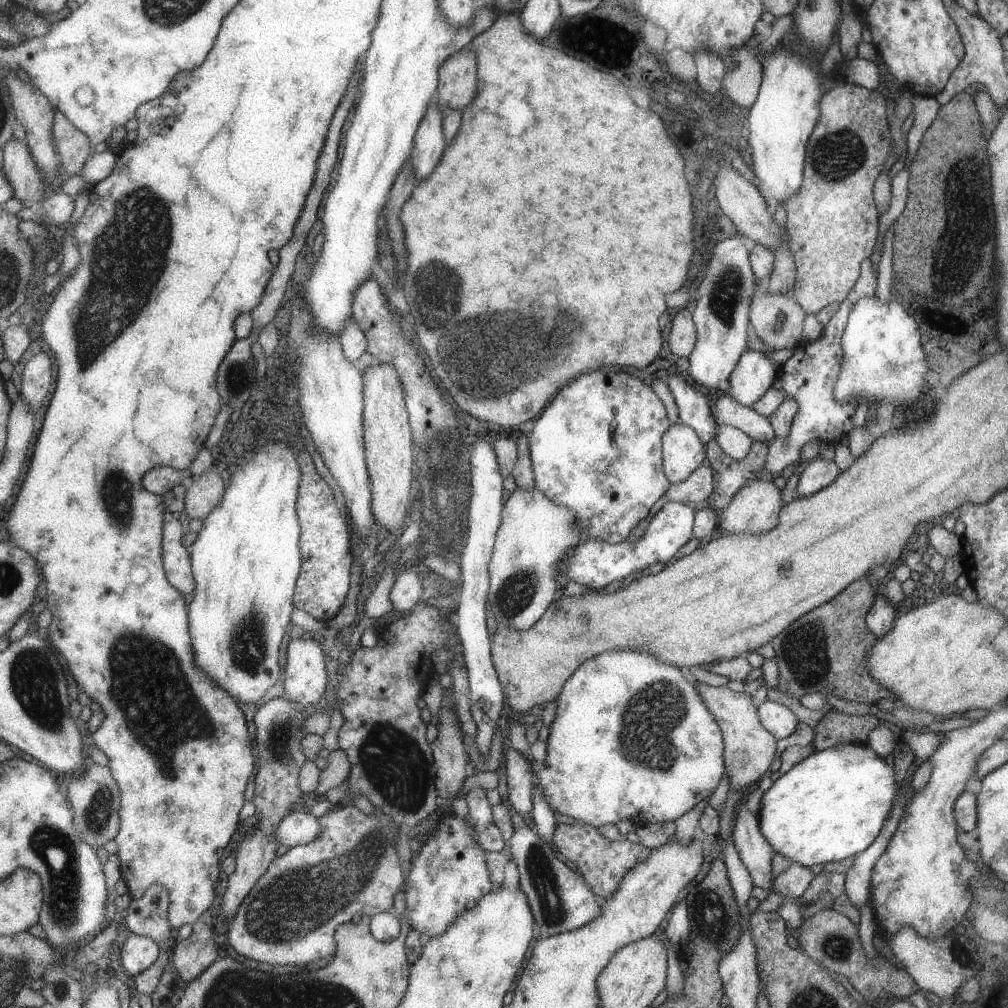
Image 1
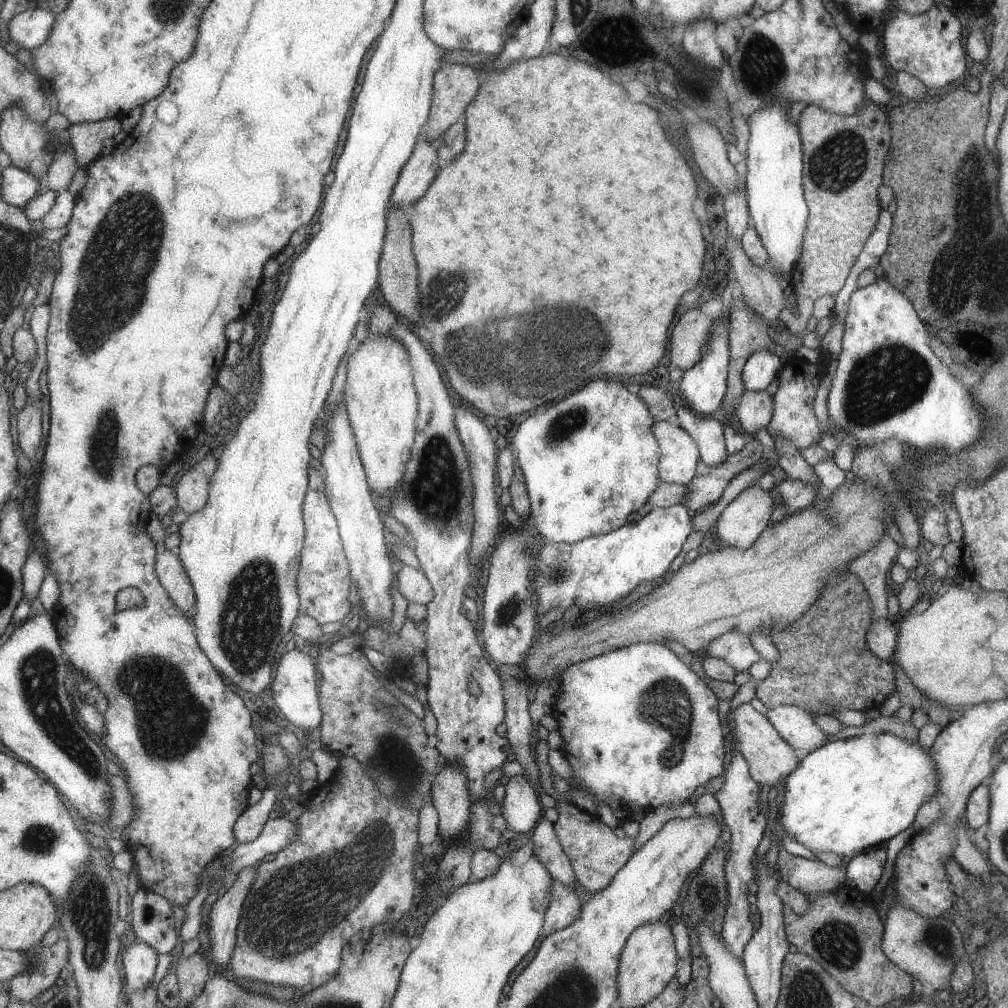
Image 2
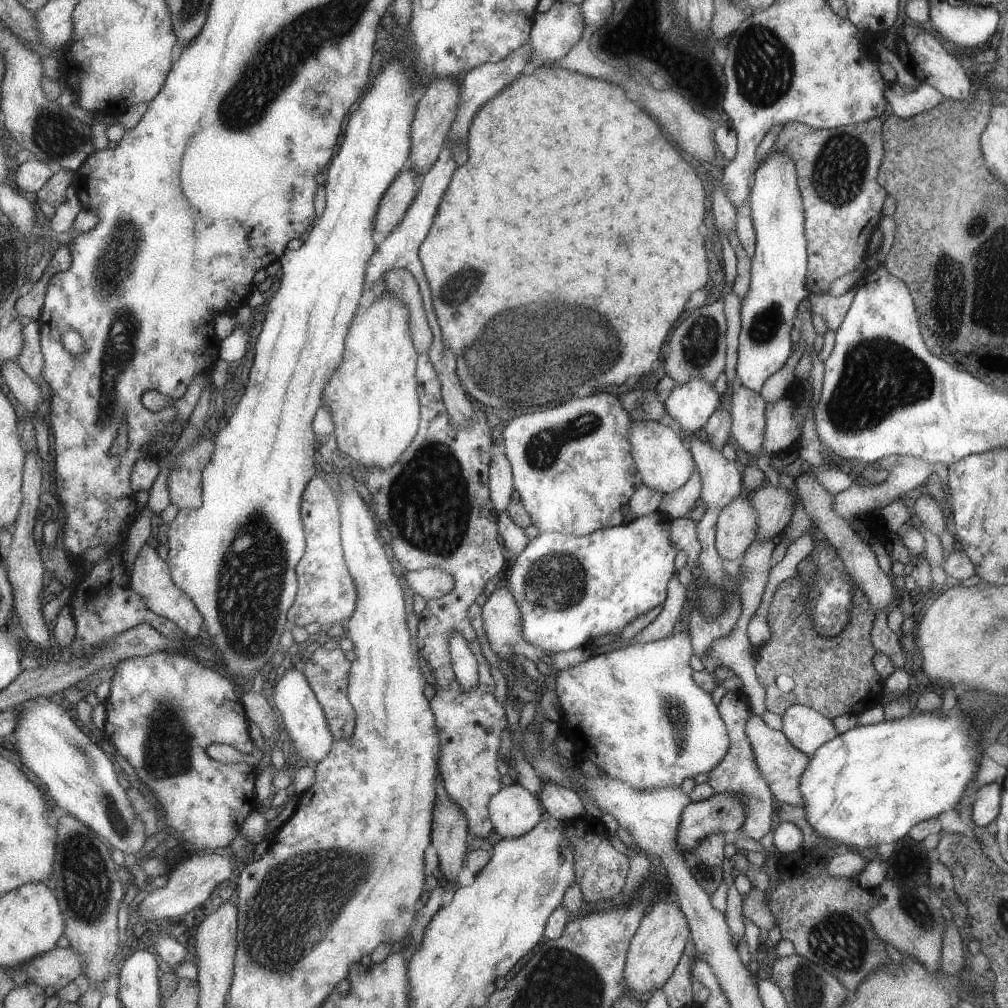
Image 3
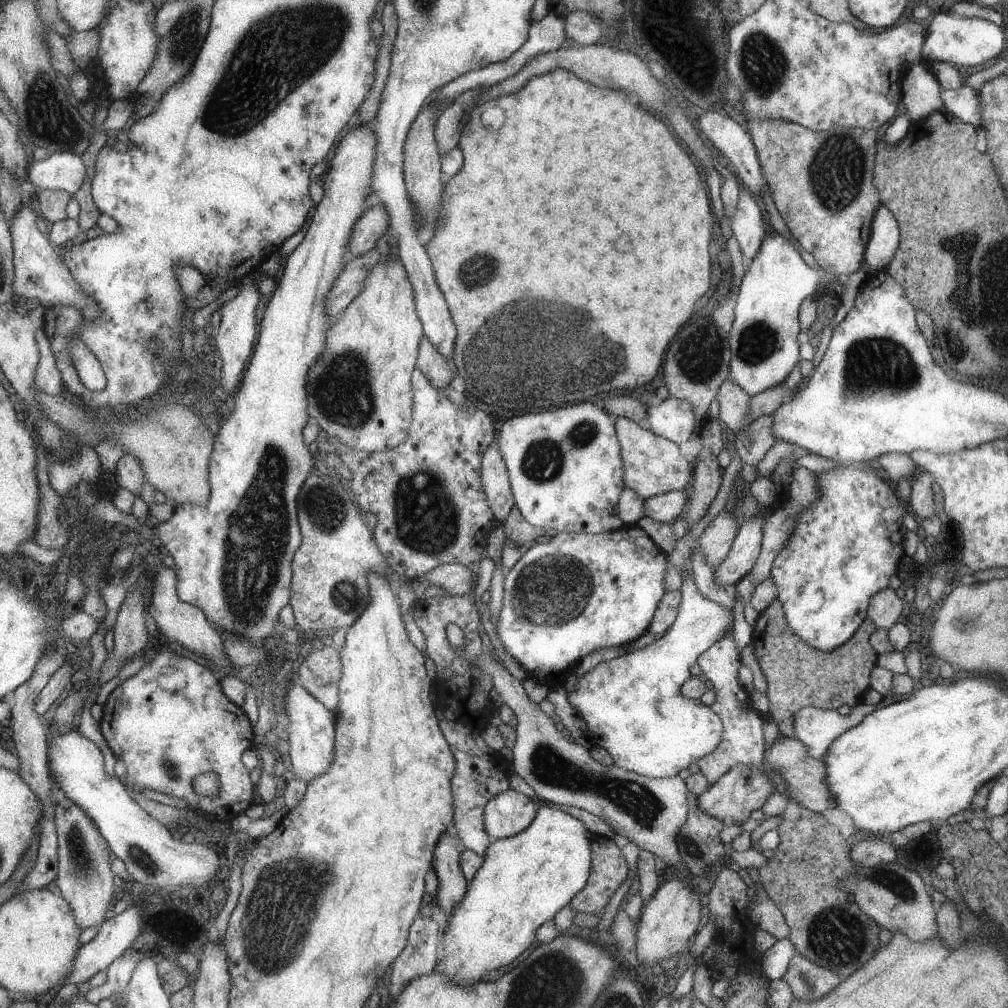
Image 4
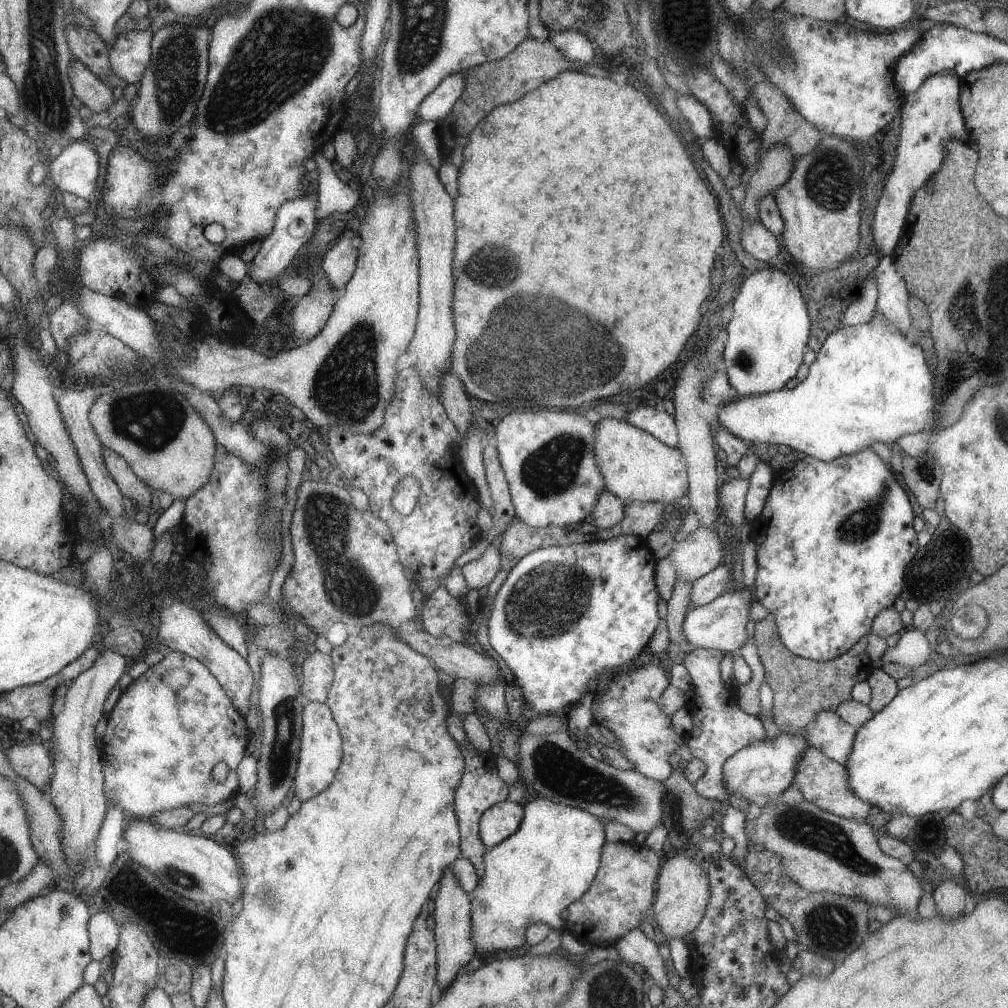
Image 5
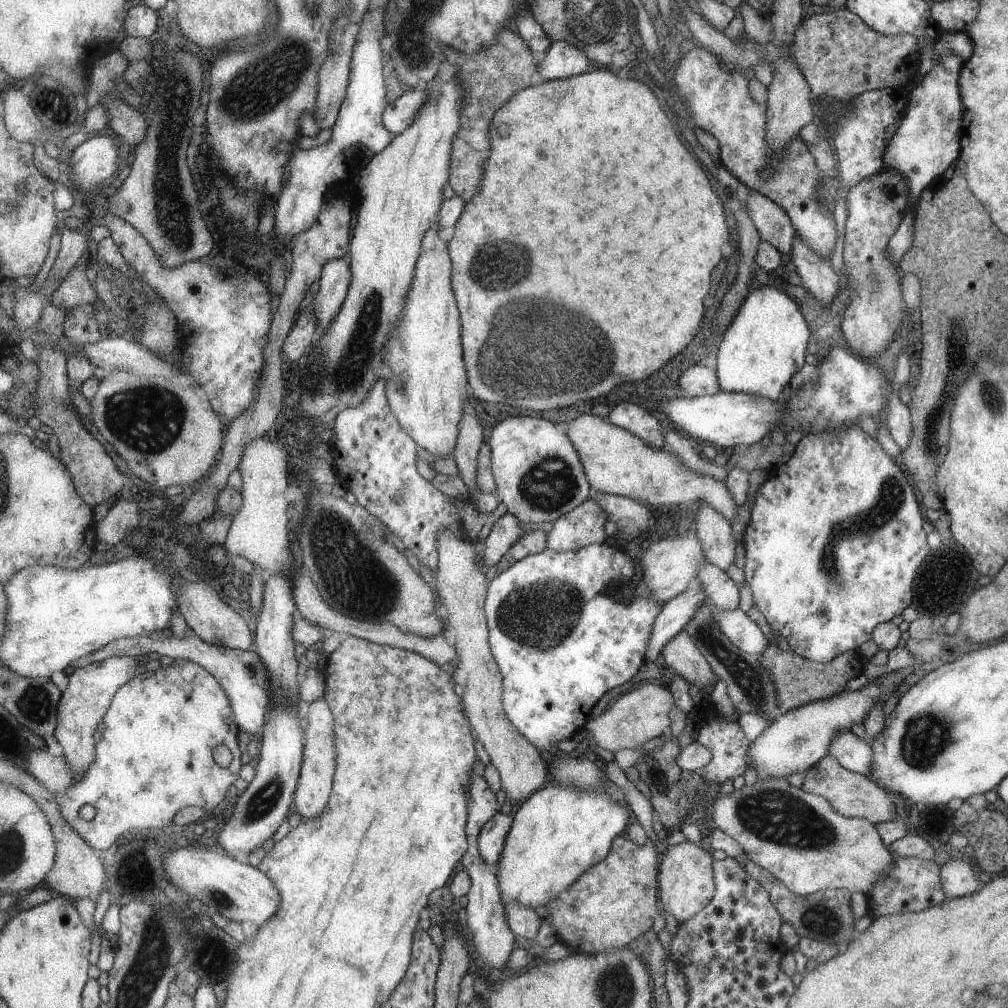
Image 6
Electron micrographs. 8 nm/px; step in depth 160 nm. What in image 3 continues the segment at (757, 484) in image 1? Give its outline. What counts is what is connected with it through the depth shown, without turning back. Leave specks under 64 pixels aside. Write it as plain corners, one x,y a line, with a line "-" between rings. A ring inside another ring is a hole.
740,495
721,507
716,518
714,545
722,559
733,560
745,554
755,540
757,518
750,500

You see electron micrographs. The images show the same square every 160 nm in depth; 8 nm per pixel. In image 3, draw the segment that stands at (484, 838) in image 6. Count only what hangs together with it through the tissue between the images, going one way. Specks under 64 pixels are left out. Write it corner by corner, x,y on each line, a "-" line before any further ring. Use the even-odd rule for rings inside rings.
513,782
491,795
488,815
496,838
517,838
529,832
544,817
536,794

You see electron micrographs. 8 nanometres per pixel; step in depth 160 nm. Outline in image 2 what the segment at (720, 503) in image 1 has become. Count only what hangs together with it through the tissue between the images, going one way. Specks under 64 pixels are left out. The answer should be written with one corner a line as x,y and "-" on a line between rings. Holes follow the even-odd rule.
745,436
745,444
743,448
732,455
727,455
722,463
707,466
703,461
699,461
697,464
697,470
693,478
687,484
688,489
684,493
684,501
680,503
686,506
691,514
696,514
700,512
703,508
712,505
714,502
718,501
724,488
731,478
733,478
738,472
745,470
747,467
751,467
752,464
756,464
761,459
761,450
763,448
762,444
753,436

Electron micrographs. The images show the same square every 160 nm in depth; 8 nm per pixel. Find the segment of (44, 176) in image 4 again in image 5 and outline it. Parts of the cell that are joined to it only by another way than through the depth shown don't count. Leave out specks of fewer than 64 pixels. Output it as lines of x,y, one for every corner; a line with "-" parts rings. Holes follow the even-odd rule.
66,144
62,153
48,163
48,167
48,174
58,192
66,191
87,202
95,203
92,199
97,193
96,181
102,165
90,144

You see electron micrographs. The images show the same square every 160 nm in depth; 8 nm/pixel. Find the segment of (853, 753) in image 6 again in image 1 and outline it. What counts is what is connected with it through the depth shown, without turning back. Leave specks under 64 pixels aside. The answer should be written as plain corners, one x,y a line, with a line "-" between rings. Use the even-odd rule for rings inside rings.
767,698
757,707
758,719
767,732
781,740
789,736
797,726
797,717
784,705
777,702
768,701

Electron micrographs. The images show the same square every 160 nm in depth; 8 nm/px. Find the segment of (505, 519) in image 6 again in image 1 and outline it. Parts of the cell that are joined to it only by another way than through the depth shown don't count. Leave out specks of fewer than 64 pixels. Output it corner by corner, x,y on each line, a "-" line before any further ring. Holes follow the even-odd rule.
400,569
395,577
394,583
390,588
388,597
392,608
398,612
407,612
411,610
414,604
421,603
419,576
414,569

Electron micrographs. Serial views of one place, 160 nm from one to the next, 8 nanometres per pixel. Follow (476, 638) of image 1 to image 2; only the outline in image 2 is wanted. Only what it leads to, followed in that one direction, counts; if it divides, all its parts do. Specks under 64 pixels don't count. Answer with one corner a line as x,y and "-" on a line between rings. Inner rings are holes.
455,407
454,425
458,436
461,437
463,448
466,448
466,456
470,464
470,473
473,480
473,514
474,526
470,538
469,558
475,565
485,564
487,547
493,543
493,538
499,530
499,512
498,487
496,482
496,457
495,444
483,426
483,422
470,414
465,408

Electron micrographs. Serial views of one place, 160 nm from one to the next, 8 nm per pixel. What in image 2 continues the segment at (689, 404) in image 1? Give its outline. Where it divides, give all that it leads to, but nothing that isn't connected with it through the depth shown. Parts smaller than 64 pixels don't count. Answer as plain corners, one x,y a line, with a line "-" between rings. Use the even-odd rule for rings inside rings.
676,399
676,418
678,426
686,429
698,444
698,455
707,466
722,463
728,455
725,450
723,425
711,418
692,411

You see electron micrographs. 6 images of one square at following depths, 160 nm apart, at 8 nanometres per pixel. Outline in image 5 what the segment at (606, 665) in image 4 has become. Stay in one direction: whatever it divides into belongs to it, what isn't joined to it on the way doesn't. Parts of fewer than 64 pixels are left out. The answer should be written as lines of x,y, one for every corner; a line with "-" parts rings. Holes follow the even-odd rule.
743,587
743,590
736,592
728,589
725,593
717,596
708,604
703,606
691,606
683,618
683,636
689,642
689,648
712,649
724,652
738,651
747,641
745,625
749,620
750,605
752,604
751,588
-
649,661
635,670
621,672
608,683
603,694
591,704
592,723
605,727
604,733
619,740
619,753
633,764
636,772
652,780
666,780
677,760
673,752
686,737
671,730
670,717
657,706
657,698
670,685
670,680
657,663

